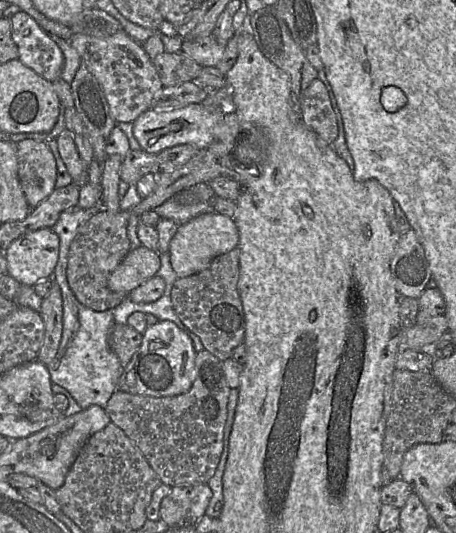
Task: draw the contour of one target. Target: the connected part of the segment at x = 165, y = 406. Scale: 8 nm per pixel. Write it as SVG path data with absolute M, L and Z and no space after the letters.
M204 349L196 354L194 381L187 392L177 396L152 397L117 390L108 400L105 410L111 422L138 447L161 483L170 487L206 484L214 475L221 458L230 390L222 362Z

